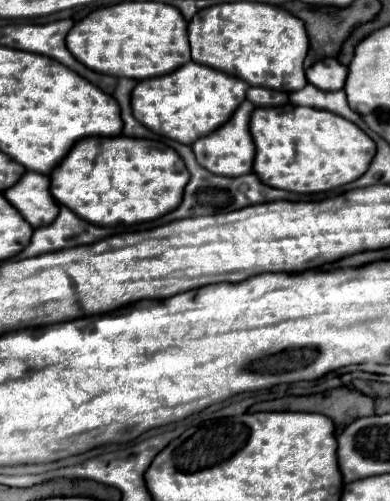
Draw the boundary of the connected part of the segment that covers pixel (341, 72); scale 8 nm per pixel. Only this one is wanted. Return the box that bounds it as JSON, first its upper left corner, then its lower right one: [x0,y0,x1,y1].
[305,59,347,89]

